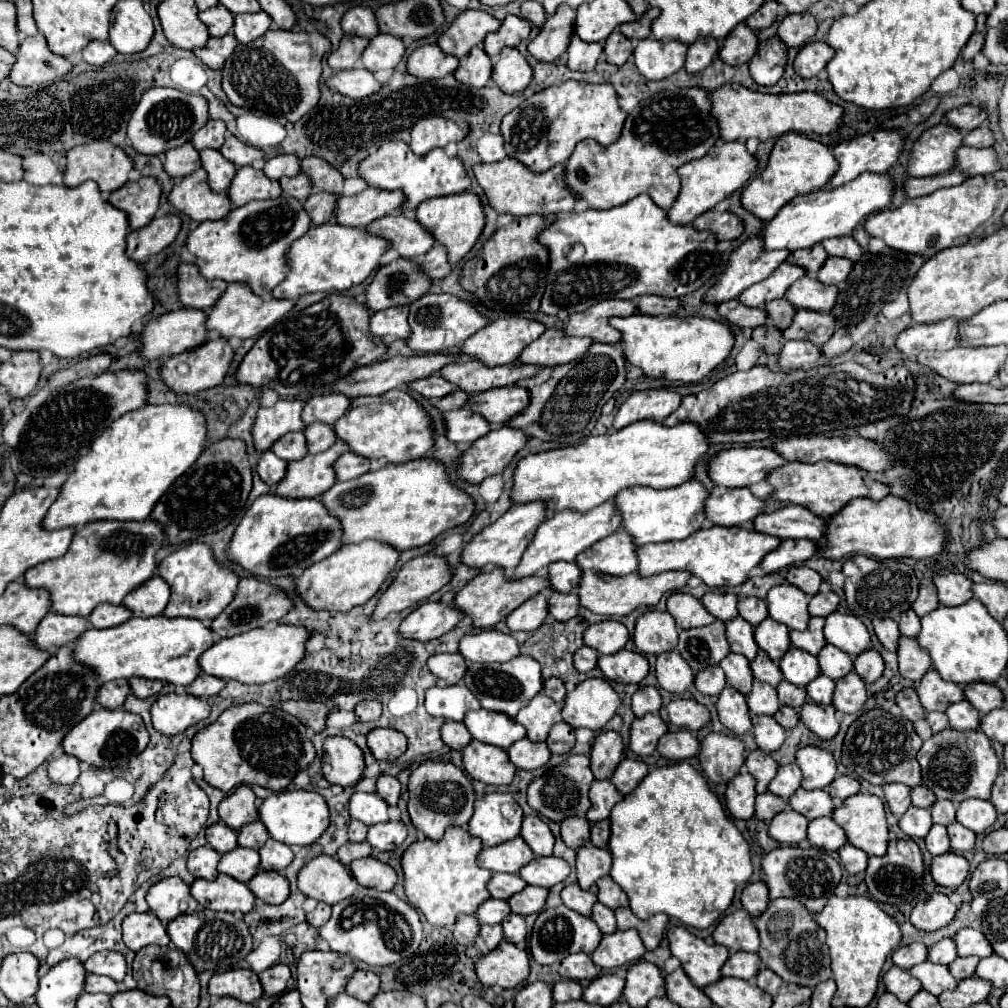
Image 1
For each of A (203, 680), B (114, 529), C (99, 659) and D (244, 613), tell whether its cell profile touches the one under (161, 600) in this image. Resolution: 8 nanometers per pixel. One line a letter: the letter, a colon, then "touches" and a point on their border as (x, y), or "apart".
A: apart
B: touches (136, 587)
C: touches (147, 616)
D: apart

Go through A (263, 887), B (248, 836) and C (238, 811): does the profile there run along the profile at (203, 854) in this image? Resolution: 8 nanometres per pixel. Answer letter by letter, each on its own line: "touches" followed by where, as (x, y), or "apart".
A: apart
B: apart
C: apart

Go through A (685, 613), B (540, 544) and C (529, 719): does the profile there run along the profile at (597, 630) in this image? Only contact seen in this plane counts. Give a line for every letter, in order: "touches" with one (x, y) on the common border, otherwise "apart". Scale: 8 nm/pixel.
A: apart
B: apart
C: apart

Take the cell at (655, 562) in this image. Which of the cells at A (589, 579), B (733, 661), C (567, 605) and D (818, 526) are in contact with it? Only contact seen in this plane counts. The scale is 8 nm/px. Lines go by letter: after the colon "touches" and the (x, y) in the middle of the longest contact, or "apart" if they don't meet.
A: touches (663, 572)
B: apart
C: apart
D: touches (765, 533)

